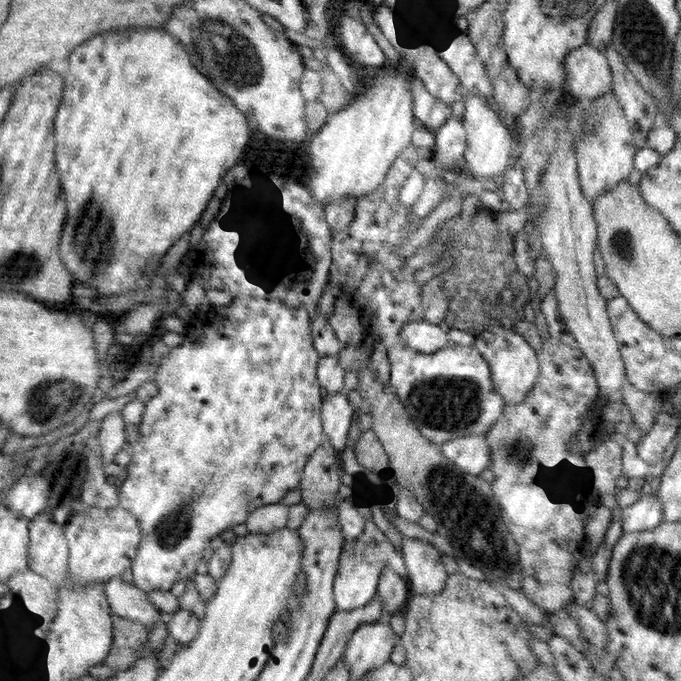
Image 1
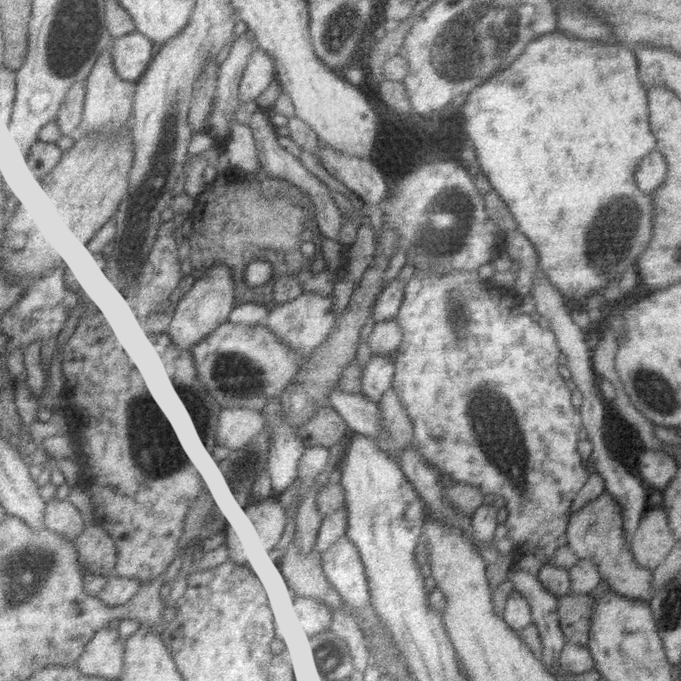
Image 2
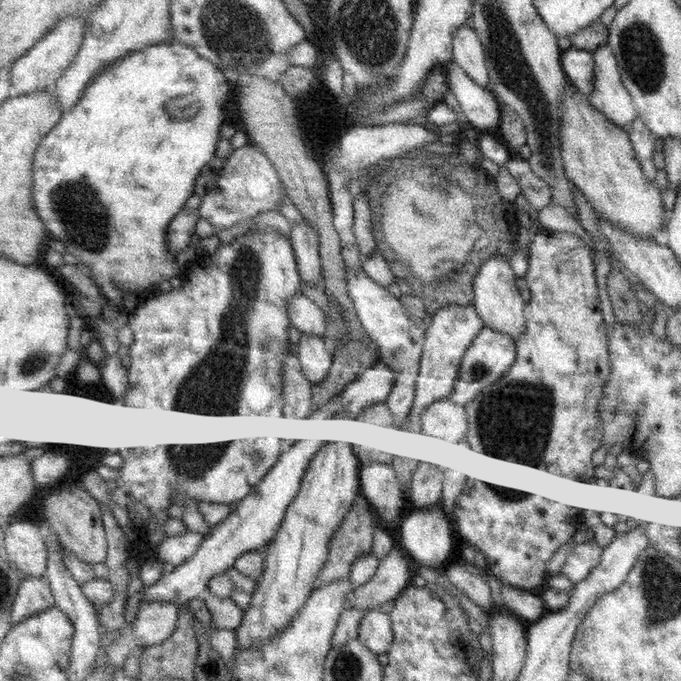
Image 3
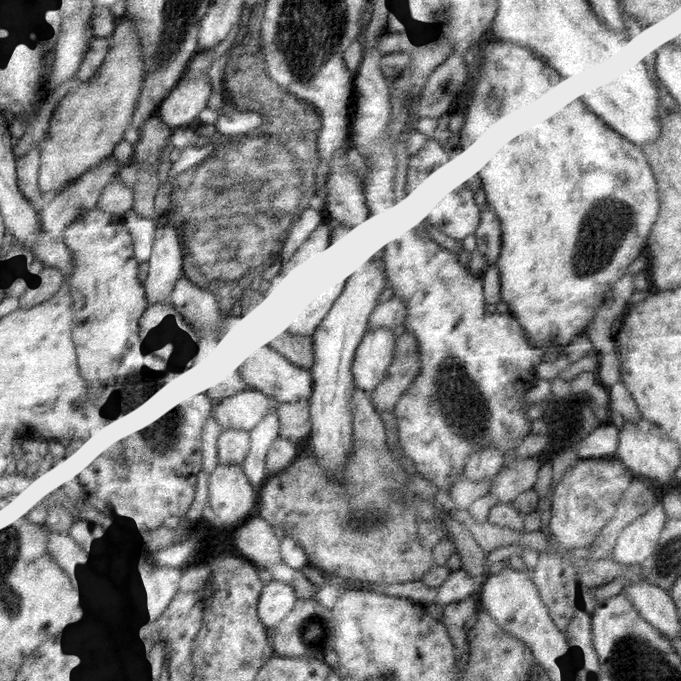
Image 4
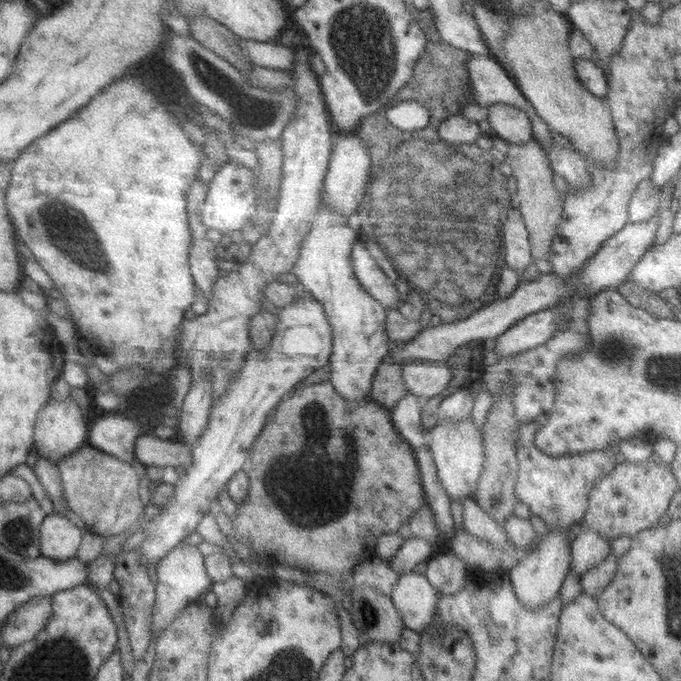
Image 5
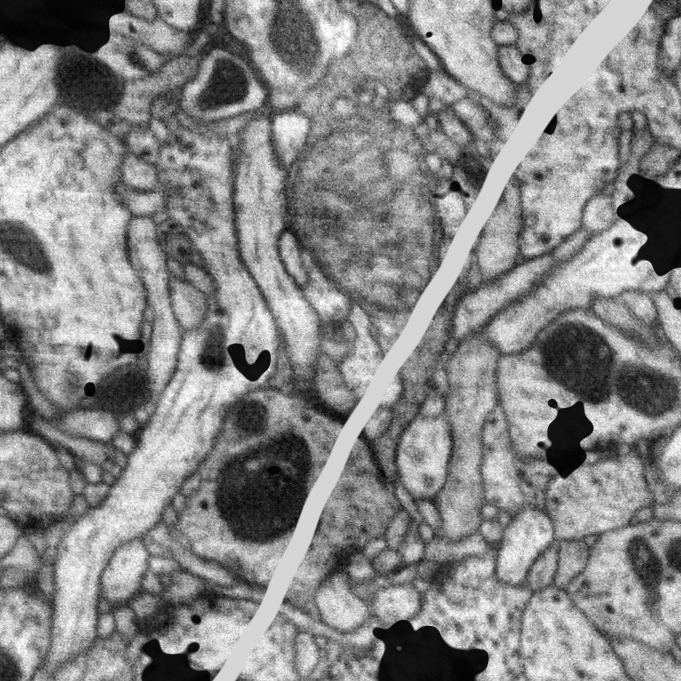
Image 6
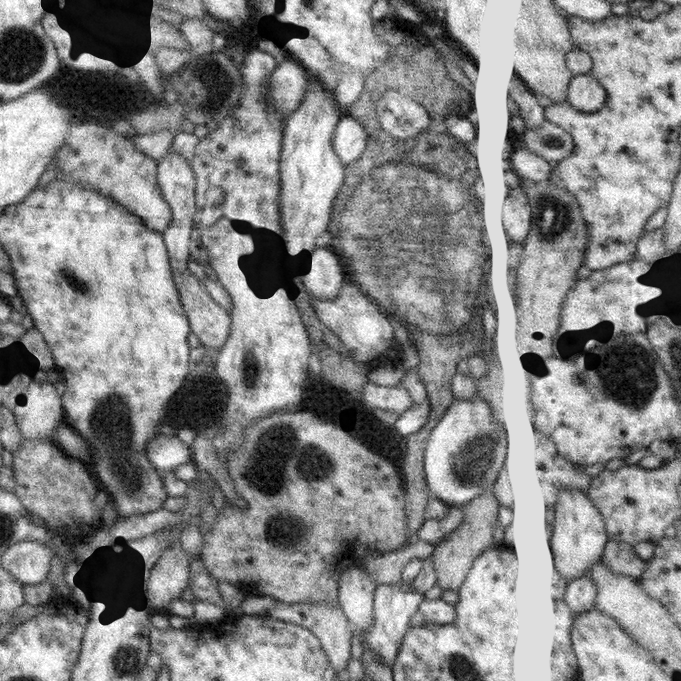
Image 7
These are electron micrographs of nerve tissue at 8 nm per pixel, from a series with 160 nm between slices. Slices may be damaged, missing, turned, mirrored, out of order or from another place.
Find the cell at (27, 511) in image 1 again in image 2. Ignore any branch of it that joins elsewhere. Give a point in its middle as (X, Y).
(655, 469)

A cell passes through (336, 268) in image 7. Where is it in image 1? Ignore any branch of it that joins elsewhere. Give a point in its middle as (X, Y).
(427, 337)

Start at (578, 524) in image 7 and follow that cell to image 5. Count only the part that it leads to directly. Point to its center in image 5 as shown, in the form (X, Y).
(540, 577)

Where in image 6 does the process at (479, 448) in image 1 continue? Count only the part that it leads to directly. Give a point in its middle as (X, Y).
(365, 371)

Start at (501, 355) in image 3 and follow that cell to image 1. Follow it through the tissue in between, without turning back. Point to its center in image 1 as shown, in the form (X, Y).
(448, 391)

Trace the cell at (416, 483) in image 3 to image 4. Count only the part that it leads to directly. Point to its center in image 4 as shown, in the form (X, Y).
(232, 445)

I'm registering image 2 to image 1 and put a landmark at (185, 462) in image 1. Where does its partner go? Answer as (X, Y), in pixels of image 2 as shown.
(527, 437)

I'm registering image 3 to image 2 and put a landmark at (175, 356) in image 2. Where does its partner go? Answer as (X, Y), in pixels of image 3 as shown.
(523, 363)

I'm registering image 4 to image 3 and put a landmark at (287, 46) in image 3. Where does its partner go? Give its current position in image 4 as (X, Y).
(386, 36)

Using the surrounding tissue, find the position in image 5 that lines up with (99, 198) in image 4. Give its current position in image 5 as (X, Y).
(578, 206)

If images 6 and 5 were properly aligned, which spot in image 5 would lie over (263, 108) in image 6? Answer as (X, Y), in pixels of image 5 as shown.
(331, 118)

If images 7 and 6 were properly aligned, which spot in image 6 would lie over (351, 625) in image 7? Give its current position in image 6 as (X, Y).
(324, 613)

